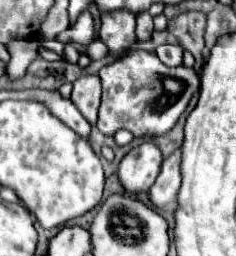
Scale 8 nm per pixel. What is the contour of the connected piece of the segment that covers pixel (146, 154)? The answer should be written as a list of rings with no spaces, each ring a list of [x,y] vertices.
[[[144,142],[132,148],[120,162],[118,180],[128,194],[148,192],[154,184],[162,164],[162,154],[152,142]]]

